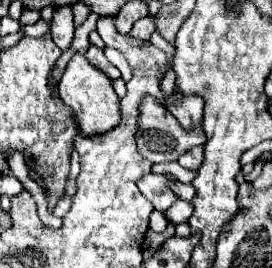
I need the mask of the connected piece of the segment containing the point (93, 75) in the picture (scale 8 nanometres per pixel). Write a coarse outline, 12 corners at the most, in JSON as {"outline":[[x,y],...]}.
{"outline":[[74,53],[58,85],[84,135],[120,123],[112,81]]}

